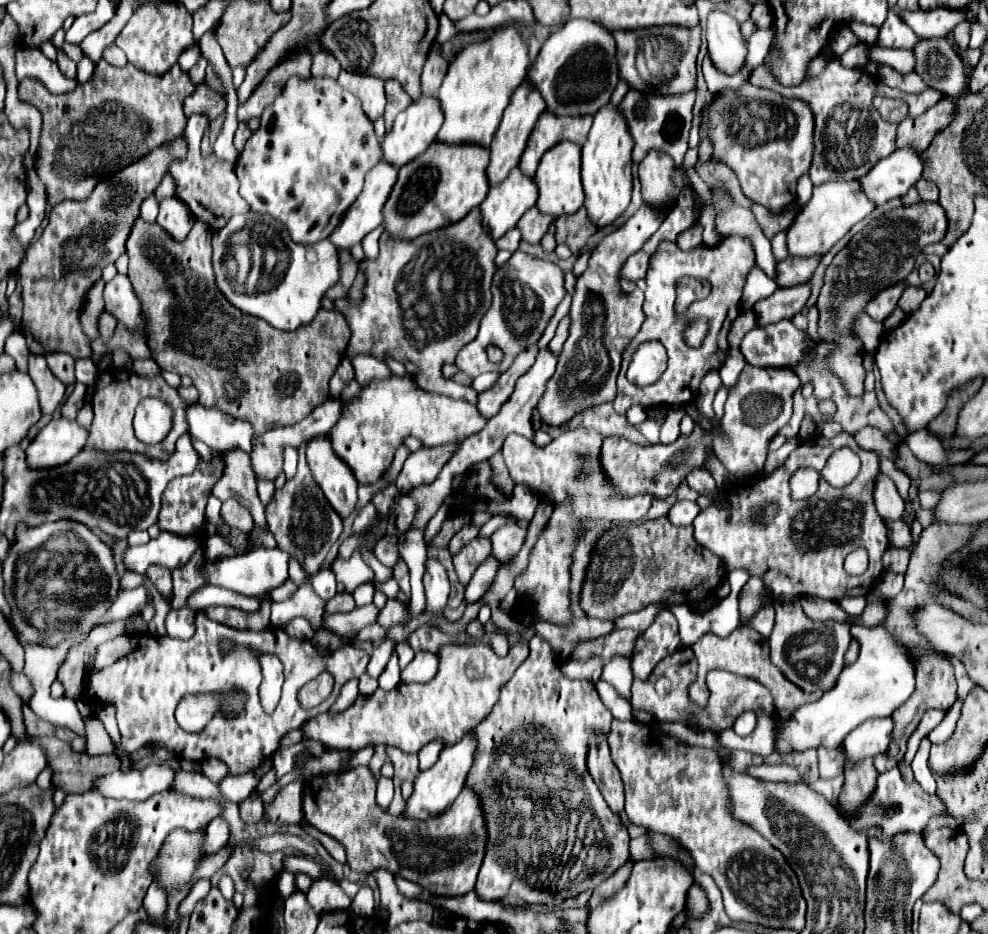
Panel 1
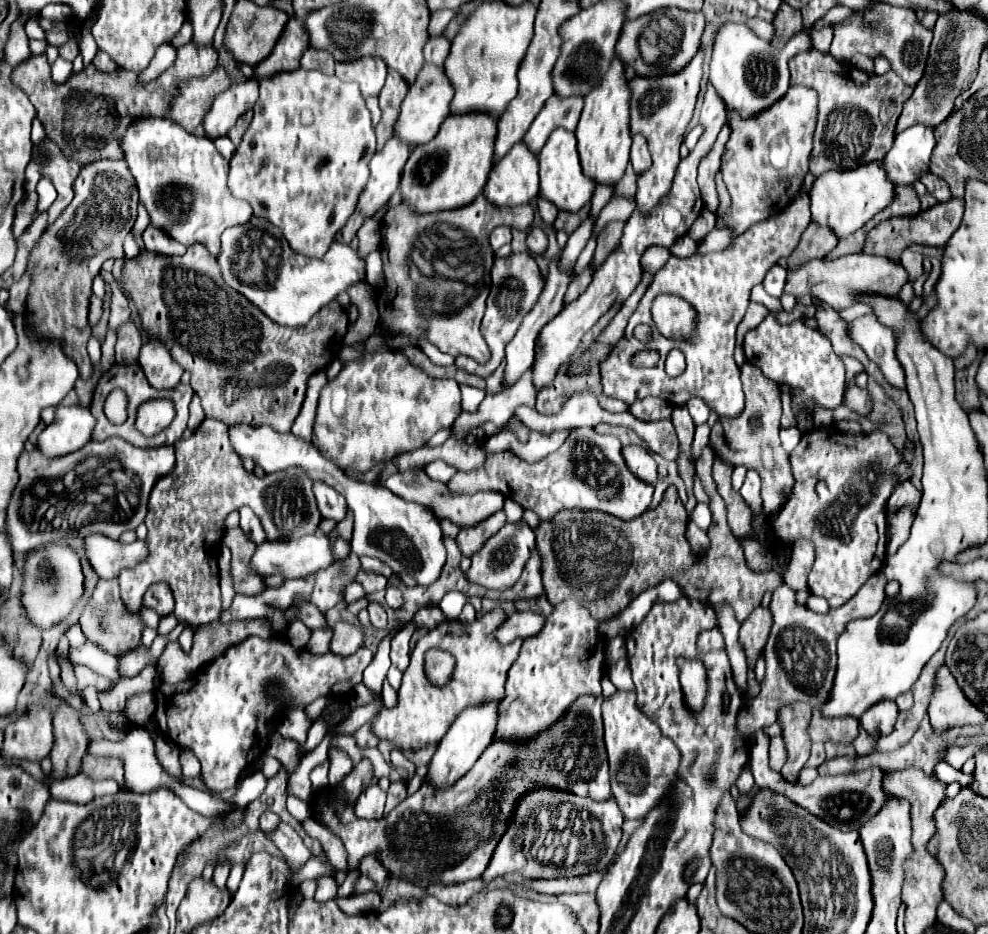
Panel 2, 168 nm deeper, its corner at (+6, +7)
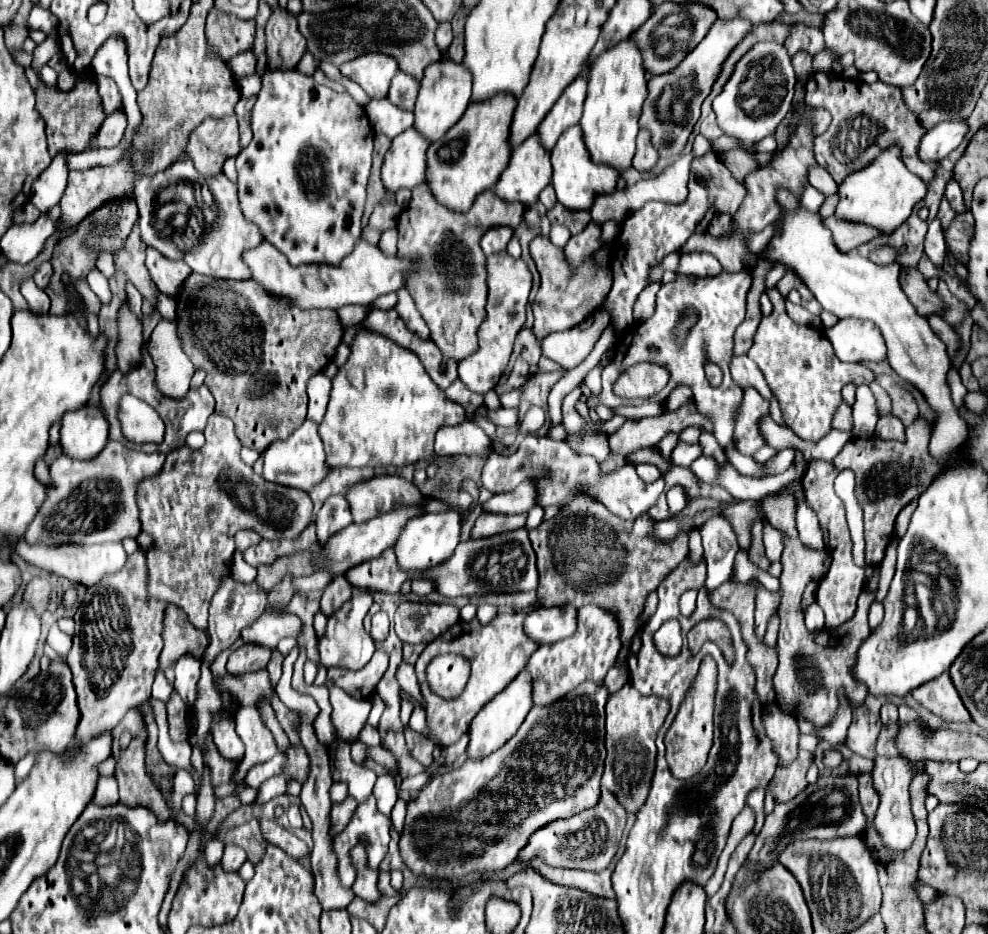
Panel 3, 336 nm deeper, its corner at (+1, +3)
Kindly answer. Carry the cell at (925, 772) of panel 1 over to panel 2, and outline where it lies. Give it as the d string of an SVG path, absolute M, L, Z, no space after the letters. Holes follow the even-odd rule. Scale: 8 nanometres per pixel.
M939 762L934 768L934 775L938 780L945 783L959 782L963 787L971 783L971 775L965 775L962 771L953 769L945 762Z

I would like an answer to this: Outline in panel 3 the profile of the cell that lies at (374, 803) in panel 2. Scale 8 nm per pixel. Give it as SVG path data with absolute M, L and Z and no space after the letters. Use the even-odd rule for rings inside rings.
M368 797L364 803L360 803L358 809L354 811L354 815L352 815L348 827L342 831L342 835L340 837L334 837L334 853L336 853L336 859L338 859L338 877L340 877L340 883L346 889L352 887L354 877L356 877L356 871L350 865L350 849L360 843L360 837L366 837L368 839L368 847L366 847L366 851L368 851L368 865L372 869L378 869L380 861L388 853L388 843L390 843L390 817L382 815L376 809L376 799L374 797Z

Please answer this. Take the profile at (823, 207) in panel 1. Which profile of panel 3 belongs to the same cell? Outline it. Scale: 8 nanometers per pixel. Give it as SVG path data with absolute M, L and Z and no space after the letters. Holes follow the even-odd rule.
M890 147L878 155L870 167L864 167L862 171L856 171L854 175L848 175L838 185L838 205L836 205L836 217L838 219L850 219L854 223L870 223L870 227L878 227L880 231L894 231L898 225L902 225L908 215L912 213L912 207L926 195L926 183L910 173L906 165L900 161L900 149Z

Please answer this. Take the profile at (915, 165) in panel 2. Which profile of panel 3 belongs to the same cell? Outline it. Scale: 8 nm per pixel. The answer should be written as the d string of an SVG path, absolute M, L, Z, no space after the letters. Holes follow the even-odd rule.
M942 121L936 127L928 129L918 143L918 159L924 163L944 159L952 149L960 145L968 133L966 121Z

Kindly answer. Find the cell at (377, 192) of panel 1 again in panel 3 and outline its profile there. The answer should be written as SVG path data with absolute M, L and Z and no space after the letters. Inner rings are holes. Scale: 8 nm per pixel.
M414 127L392 139L392 147L388 149L382 165L382 183L390 193L412 189L424 181L428 147L430 141Z

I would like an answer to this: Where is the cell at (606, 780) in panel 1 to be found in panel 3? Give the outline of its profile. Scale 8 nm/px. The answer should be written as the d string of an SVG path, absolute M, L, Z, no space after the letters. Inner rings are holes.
M586 681L550 707L532 707L516 735L494 755L482 761L466 761L462 767L436 775L410 801L406 823L400 835L400 855L404 865L426 879L462 879L466 875L490 875L514 863L528 837L546 823L576 815L596 807L600 799L600 779L604 771L604 705L608 691L604 685Z

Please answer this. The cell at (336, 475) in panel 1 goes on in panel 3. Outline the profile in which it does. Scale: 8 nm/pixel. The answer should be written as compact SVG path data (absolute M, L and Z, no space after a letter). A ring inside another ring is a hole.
M330 495L322 509L316 513L316 533L318 541L324 543L328 537L338 533L342 527L348 527L352 523L350 505L344 495Z

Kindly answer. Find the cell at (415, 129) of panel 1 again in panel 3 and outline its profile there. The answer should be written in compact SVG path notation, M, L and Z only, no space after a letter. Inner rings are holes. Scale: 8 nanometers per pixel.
M438 61L426 67L414 107L414 129L430 141L438 141L466 111L472 95L472 75L462 63Z

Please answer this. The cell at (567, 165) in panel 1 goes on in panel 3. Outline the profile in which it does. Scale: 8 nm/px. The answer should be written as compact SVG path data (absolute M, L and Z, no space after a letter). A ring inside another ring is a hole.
M578 125L570 127L568 131L564 131L560 135L558 143L554 145L554 149L552 149L552 169L554 169L552 187L556 191L556 197L570 211L590 209L598 195L612 193L616 189L618 173L612 167L594 165L590 161L588 149L584 149L584 141L582 141L582 129Z

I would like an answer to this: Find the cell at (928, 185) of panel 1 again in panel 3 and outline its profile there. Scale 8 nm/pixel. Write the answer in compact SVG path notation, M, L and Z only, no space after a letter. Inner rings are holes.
M952 179L952 181L948 181L944 197L950 201L950 205L952 205L952 209L954 209L956 213L964 213L964 211L966 211L964 201L962 201L962 191L960 191L960 185L958 185L954 179Z

